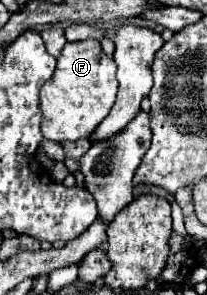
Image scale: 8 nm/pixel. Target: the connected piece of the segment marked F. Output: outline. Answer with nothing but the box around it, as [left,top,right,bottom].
[39,40,115,142]

